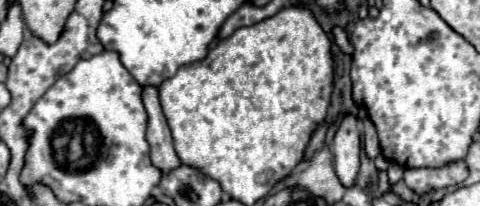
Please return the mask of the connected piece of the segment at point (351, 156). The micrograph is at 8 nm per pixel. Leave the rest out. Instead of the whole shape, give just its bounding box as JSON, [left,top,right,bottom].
[332,116,360,188]

